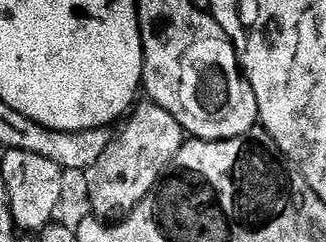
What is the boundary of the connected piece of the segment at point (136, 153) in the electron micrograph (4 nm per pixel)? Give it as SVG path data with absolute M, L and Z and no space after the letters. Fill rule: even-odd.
M152 101L138 102L124 123L125 128L118 135L116 132L115 137L110 138L107 149L103 149L103 157L99 157L99 161L95 161L95 165L91 165L91 169L83 175L85 191L89 194L89 207L93 210L90 212L102 221L120 221L128 217L135 205L139 205L139 201L143 201L143 197L151 193L153 186L161 182L166 172L172 168L173 158L187 142L185 130L179 125L179 121L175 121L175 117L167 113L167 109Z

